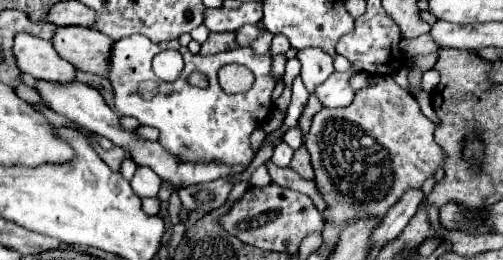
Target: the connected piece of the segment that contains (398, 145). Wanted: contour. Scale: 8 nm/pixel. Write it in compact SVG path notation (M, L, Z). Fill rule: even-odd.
M390 75L372 77L370 85L356 91L354 101L346 107L322 107L312 117L310 131L304 137L304 147L310 153L316 187L326 201L326 209L322 211L326 223L338 227L368 215L384 217L384 213L388 213L388 209L392 209L408 189L420 189L438 167L444 167L444 151L434 141L434 129L436 125L420 111L416 99Z

